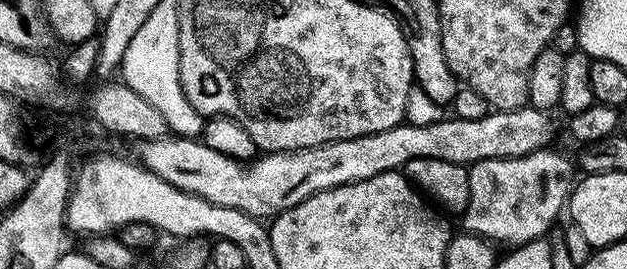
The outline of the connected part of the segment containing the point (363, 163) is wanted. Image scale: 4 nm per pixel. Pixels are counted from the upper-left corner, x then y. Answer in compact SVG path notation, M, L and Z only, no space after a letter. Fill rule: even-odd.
M527 105L505 111L492 109L478 121L447 118L437 123L405 121L382 133L335 139L332 143L303 147L297 151L269 151L247 161L218 153L218 149L210 149L210 145L199 138L169 133L161 139L143 140L139 144L138 159L146 169L162 177L162 181L186 193L268 221L319 191L369 179L386 171L400 171L406 161L414 161L414 157L434 157L434 161L471 165L483 159L526 157L535 151L545 150L551 144L548 143L552 139L549 112Z

